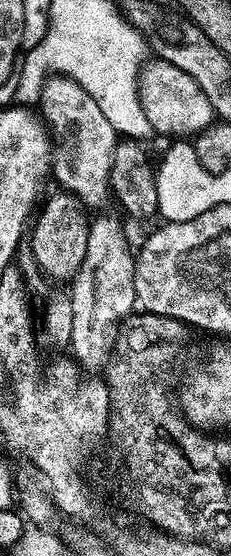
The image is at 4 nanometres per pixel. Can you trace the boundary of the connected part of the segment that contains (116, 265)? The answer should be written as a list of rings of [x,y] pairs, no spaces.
[[[95,216],[89,228],[85,258],[69,286],[73,311],[69,346],[83,368],[99,370],[114,351],[119,323],[136,307],[135,254],[117,217]]]

